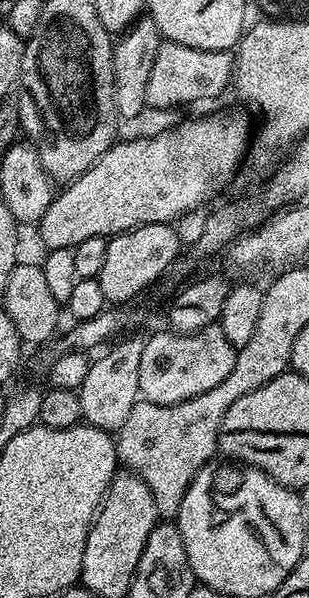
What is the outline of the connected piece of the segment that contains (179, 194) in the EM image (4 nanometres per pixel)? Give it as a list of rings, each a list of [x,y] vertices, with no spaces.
[[[238,110],[227,114],[206,114],[203,118],[190,118],[171,130],[162,130],[151,138],[130,138],[127,142],[115,141],[108,153],[100,156],[92,168],[65,187],[63,192],[55,193],[52,204],[36,224],[46,250],[69,250],[80,240],[91,236],[111,239],[115,234],[140,228],[144,224],[157,222],[177,223],[177,218],[193,212],[197,206],[214,198],[234,178],[242,158],[247,157],[252,145],[252,126],[242,119]]]

